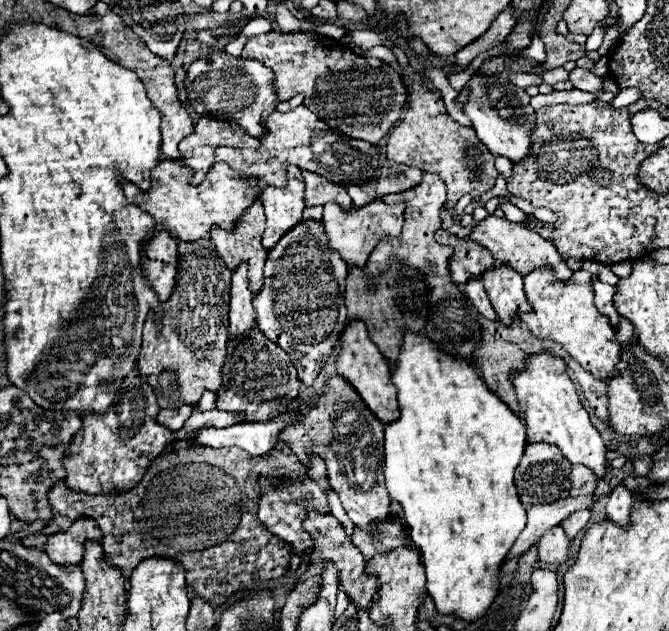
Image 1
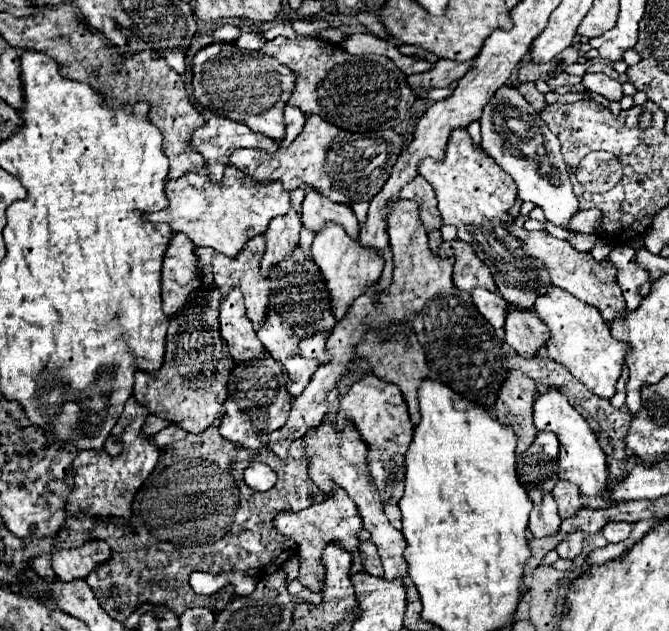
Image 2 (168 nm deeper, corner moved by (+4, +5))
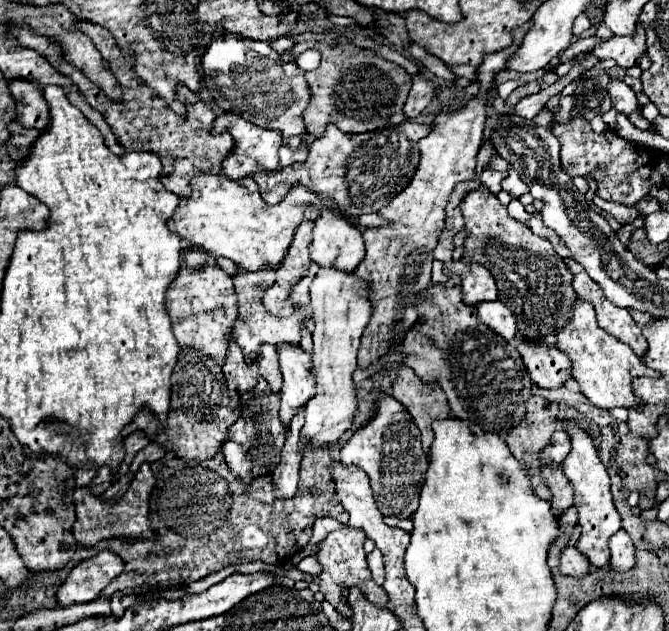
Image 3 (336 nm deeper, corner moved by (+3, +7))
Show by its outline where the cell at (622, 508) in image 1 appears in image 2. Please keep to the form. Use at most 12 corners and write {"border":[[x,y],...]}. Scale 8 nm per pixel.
{"border":[[607,522],[607,542],[621,542],[629,536],[631,524]]}

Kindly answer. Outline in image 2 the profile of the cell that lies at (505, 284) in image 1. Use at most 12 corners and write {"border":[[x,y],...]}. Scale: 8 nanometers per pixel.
{"border":[[509,304],[505,342],[521,356],[539,354],[549,336],[531,310]]}

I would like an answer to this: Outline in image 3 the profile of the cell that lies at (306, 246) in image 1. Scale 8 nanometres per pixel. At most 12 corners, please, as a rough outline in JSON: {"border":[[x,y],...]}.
{"border":[[282,346],[280,420],[314,394],[312,358],[300,346]]}

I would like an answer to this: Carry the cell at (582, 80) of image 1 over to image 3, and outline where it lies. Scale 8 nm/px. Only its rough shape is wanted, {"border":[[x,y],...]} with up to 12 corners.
{"border":[[614,80],[614,108],[630,116],[642,108],[628,84]]}

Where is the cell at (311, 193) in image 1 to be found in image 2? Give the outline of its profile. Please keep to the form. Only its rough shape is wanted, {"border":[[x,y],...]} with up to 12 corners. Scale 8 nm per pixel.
{"border":[[305,188],[303,226],[317,232],[333,220],[353,238],[359,222],[347,204]]}

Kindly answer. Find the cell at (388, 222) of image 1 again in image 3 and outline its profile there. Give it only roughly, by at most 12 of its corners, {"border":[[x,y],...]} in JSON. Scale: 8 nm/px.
{"border":[[340,270],[310,286],[316,328],[306,448],[354,422],[352,380],[370,320],[368,286]]}

